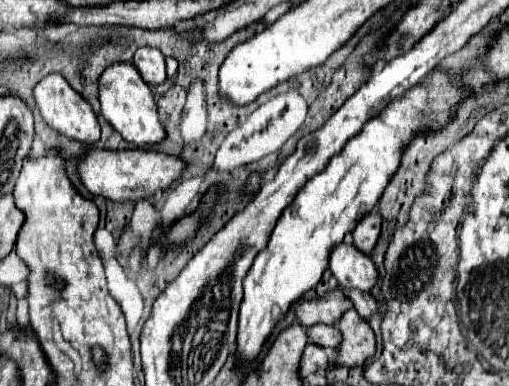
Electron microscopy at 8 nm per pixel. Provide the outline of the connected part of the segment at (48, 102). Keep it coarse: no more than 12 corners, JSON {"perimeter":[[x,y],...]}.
{"perimeter":[[50,73],[34,87],[42,119],[86,145],[100,141],[90,103]]}

